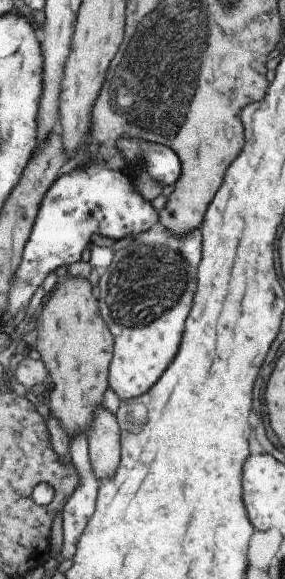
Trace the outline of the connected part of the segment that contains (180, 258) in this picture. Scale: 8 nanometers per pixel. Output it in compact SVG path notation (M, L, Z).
M158 222L146 232L136 235L128 246L115 252L112 264L100 272L95 295L99 302L100 314L113 334L113 357L109 364L108 382L120 400L140 396L142 392L152 388L174 360L182 340L184 320L188 318L188 312L192 308L196 270L200 260L200 230L177 235Z

